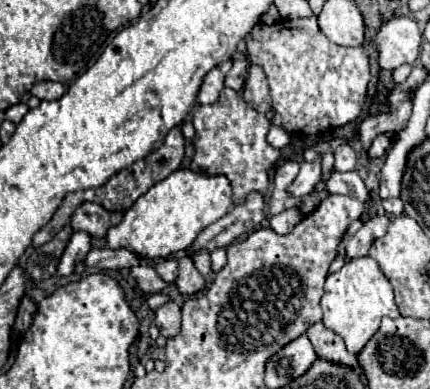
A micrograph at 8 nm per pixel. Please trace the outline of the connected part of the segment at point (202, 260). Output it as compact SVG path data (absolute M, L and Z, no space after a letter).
M202 250L202 252L196 252L196 256L194 256L194 264L196 264L196 268L206 276L212 268L210 268L210 252L206 252L206 250Z

